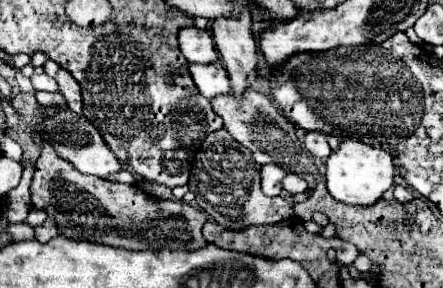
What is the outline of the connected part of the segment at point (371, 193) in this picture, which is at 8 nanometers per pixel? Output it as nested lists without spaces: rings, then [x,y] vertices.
[[[342,138],[340,150],[332,152],[326,160],[326,186],[328,192],[352,206],[372,206],[376,204],[384,192],[394,184],[394,164],[392,156],[384,150],[378,150],[374,146],[368,146],[354,138]]]

